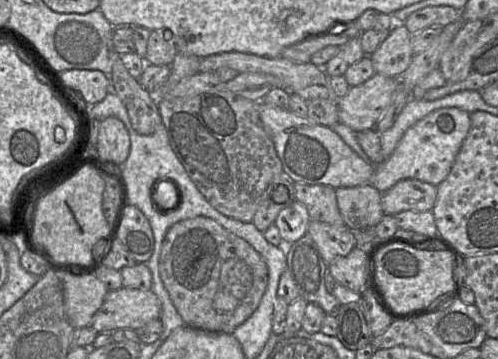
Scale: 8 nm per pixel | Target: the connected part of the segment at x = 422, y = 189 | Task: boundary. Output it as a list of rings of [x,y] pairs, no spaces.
[[[403,179],[381,195],[384,214],[396,215],[402,211],[432,211],[437,197],[437,186],[417,179]]]

